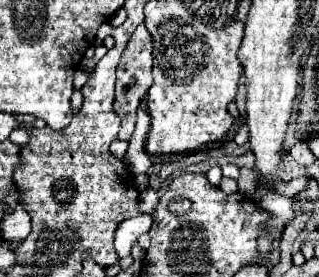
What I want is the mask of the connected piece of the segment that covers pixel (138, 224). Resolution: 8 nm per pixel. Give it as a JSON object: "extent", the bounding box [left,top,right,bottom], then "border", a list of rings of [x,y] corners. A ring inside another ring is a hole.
{"extent":[115,214,151,258],"border":[[[139,214],[135,218],[123,220],[115,230],[115,250],[119,258],[125,258],[131,254],[133,244],[139,240],[141,234],[145,234],[151,228],[151,216]]]}

